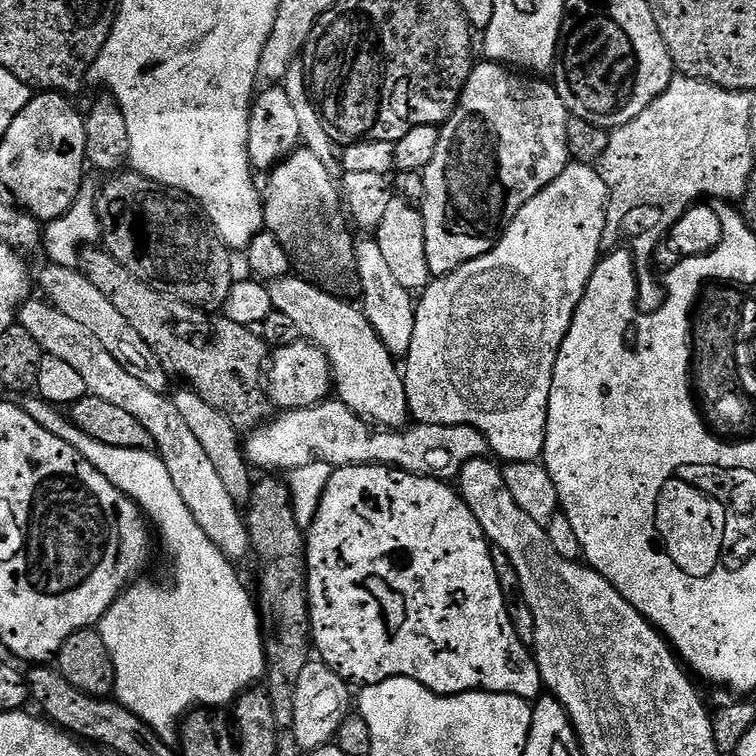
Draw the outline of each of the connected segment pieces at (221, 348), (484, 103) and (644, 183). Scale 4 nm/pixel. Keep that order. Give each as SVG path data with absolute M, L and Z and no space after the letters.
M88 246L83 249L82 271L85 278L94 282L94 286L123 314L126 322L130 322L130 326L134 326L134 330L142 334L142 338L148 343L165 372L173 377L181 376L191 391L198 393L222 414L226 414L228 421L237 430L251 430L265 423L269 415L267 412L268 408L270 409L270 401L262 387L262 367L270 348L249 325L230 322L222 314L209 315L207 311L193 308L190 304L157 292L150 284L140 283L138 278L134 278L134 274L130 274L130 270L126 270L114 259L112 253L105 252L100 246Z
M477 63L473 67L470 78L460 95L458 106L453 110L452 117L440 128L440 137L438 138L438 147L434 149L434 158L430 158L430 166L426 166L422 173L424 178L422 211L424 213L424 229L426 230L426 262L429 273L436 278L446 277L466 262L489 252L500 239L508 221L516 217L518 210L522 210L522 206L526 206L526 202L530 202L530 198L534 198L546 186L550 186L550 182L554 182L554 178L558 178L558 174L562 174L562 170L566 170L570 163L568 143L566 142L566 122L569 114L558 94L555 83L548 81L547 84L544 78L529 78L503 64L483 63Z
M676 74L670 86L638 118L611 129L604 156L598 161L598 171L610 193L607 235L636 240L635 251L651 257L699 196L713 196L716 202L743 201L746 182L754 171L754 138L750 134L752 99L747 92L731 92L705 80Z

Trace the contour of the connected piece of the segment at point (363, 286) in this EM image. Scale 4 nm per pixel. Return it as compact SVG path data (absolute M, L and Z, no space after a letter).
M374 238L359 241L356 244L355 279L360 280L360 296L364 317L372 323L378 339L385 344L386 350L395 358L407 357L410 350L410 338L414 336L417 301L413 293L408 292L394 279L394 274L386 267L386 258Z

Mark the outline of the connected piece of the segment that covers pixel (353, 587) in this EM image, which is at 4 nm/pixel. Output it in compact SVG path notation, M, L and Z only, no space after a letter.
M347 464L345 468L336 468L333 471L330 482L326 486L326 490L322 494L322 500L316 510L316 516L313 518L312 525L306 530L306 569L308 572L308 609L310 610L310 622L312 623L312 643L315 651L318 653L319 659L323 660L325 664L328 664L330 670L334 670L334 674L338 674L341 678L347 680L349 685L367 686L369 684L377 684L383 680L389 680L395 676L405 676L406 678L414 678L418 682L422 682L422 686L426 686L440 696L457 696L463 692L478 691L501 692L502 694L510 694L511 696L517 696L518 698L532 702L541 695L542 685L540 682L540 671L536 665L536 657L530 651L529 645L523 644L520 641L512 625L510 604L509 601L504 601L505 589L500 585L498 578L494 574L494 562L492 561L490 541L484 535L478 518L474 518L474 514L468 509L463 498L460 497L459 491L451 483L437 480L434 477L416 476L414 473L400 471L399 468L385 467L383 464Z

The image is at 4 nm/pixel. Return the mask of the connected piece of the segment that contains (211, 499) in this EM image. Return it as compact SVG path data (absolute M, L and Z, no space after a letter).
M29 298L18 309L18 324L38 342L41 353L62 358L86 382L89 393L98 398L106 398L106 402L126 410L133 418L138 418L142 426L146 426L146 434L150 434L155 451L162 458L166 470L170 470L170 479L178 494L182 494L182 502L186 502L186 510L194 514L194 522L202 526L206 538L214 542L214 546L233 562L241 562L250 556L248 542L248 525L245 517L238 509L238 501L230 498L226 486L222 486L222 478L218 478L218 470L210 463L206 450L198 438L186 426L182 414L178 414L178 406L165 393L150 390L150 386L142 386L134 374L122 370L114 357L107 352L106 346L91 336L85 328L74 322L74 318L66 318L43 298Z

